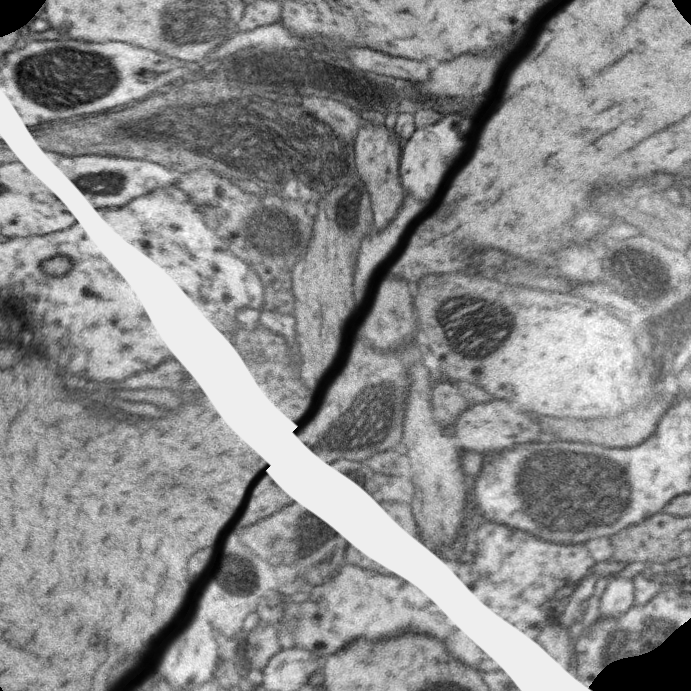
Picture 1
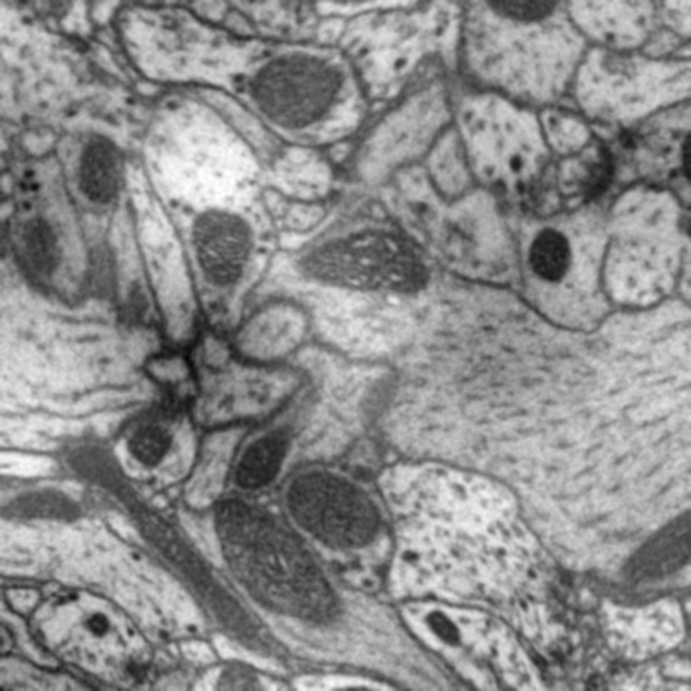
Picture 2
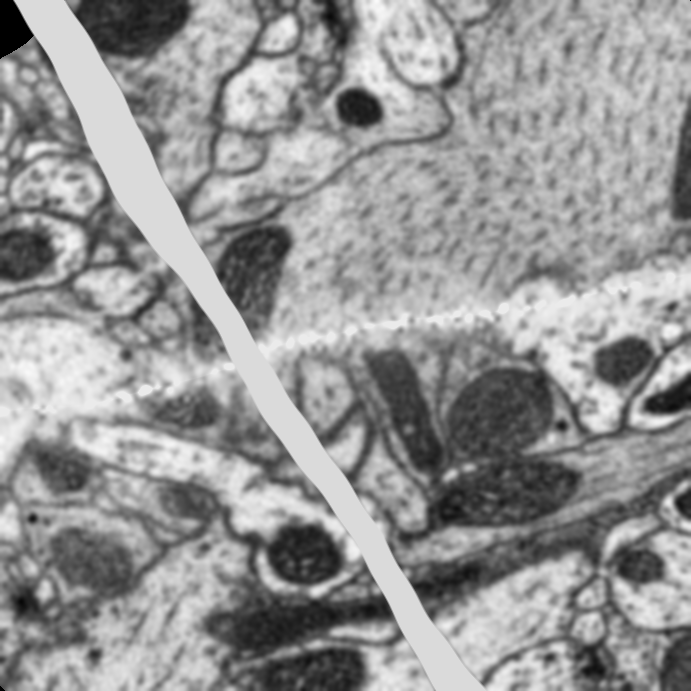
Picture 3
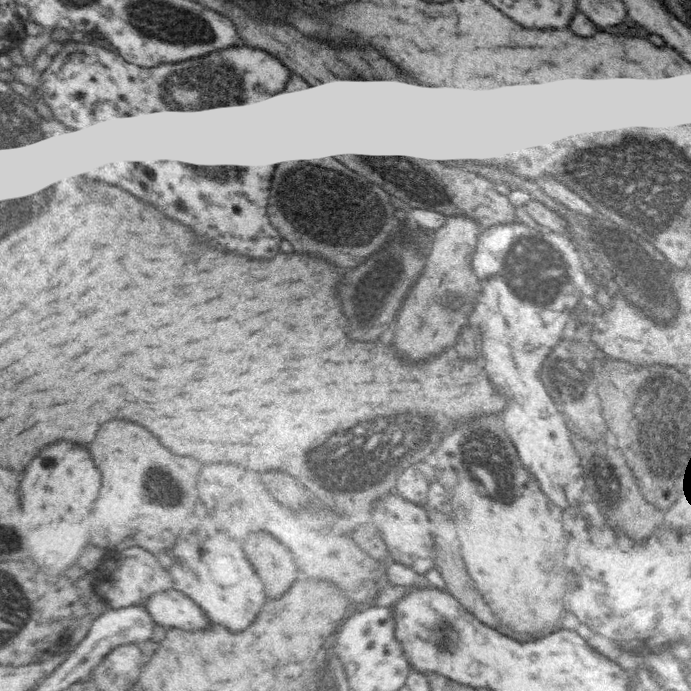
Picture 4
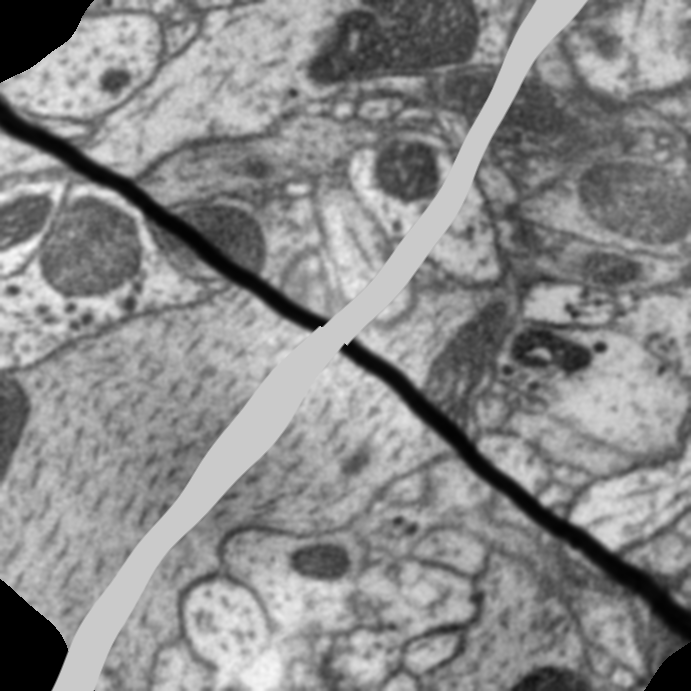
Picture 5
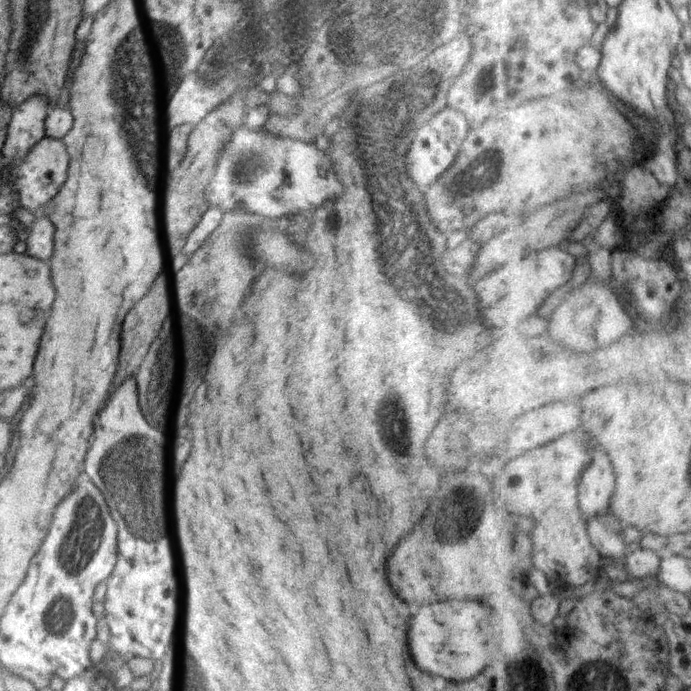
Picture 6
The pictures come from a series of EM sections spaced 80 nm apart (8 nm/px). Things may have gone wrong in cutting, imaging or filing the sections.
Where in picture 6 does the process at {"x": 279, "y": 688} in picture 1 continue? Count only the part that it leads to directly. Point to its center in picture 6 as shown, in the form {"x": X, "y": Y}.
{"x": 598, "y": 482}

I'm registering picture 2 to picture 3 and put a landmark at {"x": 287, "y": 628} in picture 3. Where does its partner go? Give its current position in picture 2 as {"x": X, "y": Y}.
{"x": 88, "y": 464}

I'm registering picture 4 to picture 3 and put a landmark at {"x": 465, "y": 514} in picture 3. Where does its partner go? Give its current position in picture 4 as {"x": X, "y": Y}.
{"x": 429, "y": 184}

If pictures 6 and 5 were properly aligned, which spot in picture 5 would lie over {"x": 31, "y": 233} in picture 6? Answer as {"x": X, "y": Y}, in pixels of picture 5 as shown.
{"x": 187, "y": 18}

